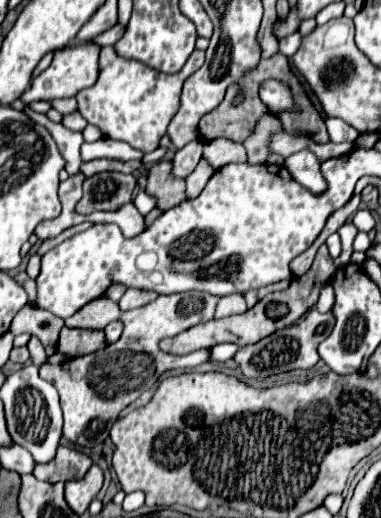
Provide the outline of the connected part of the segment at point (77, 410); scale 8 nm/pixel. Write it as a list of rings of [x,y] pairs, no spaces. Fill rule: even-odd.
[[[112,285],[106,291],[106,295],[112,301],[108,297],[100,297],[100,299],[84,305],[84,309],[80,309],[78,313],[74,313],[72,317],[66,319],[66,327],[78,329],[102,329],[112,321],[122,321],[124,331],[122,331],[118,345],[114,345],[114,355],[90,353],[84,357],[66,359],[60,365],[42,365],[40,367],[40,377],[50,381],[60,393],[60,403],[62,403],[62,411],[64,411],[64,437],[78,447],[90,449],[90,447],[104,443],[104,439],[110,435],[112,425],[118,421],[120,411],[126,409],[132,401],[136,401],[140,397],[138,393],[152,389],[156,385],[158,377],[164,371],[168,371],[166,367],[162,367],[158,371],[158,375],[146,375],[146,367],[148,369],[154,367],[150,355],[158,355],[162,351],[160,341],[166,337],[176,337],[178,333],[182,333],[198,323],[212,321],[212,315],[214,315],[216,303],[218,303],[218,299],[208,293],[190,291],[190,293],[160,295],[156,301],[152,301],[144,307],[122,311],[118,307],[118,303],[114,303],[114,301],[120,301],[124,291],[126,291],[124,285]],[[94,377],[114,377],[114,379],[112,379],[112,383],[98,383],[98,381],[94,381]]]

